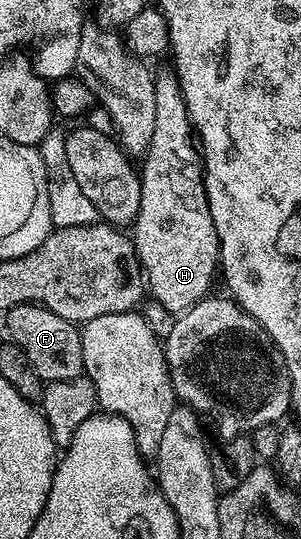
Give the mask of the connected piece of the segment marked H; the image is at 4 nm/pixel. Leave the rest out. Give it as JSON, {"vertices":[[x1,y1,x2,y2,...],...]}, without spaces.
{"vertices":[[158,72,155,77,155,132,151,134,151,143,149,149,145,152,143,160,139,165,139,176,141,179,141,202,139,203,139,211,137,219,131,226,131,240,133,249,137,252,137,259,141,263,141,271,147,282,147,293,151,298,154,297,167,312,172,315,180,315,186,309,191,308,195,303,199,303,203,298,210,296,213,285,213,273,218,272,219,258,217,255,217,236,215,235,215,227,211,223,211,215,209,214,209,204,207,203,207,191,205,190,205,170,203,168,203,158,199,152,198,142,195,140,195,130,193,124,189,122,189,112,185,106,185,100,181,94,181,88,177,82,176,76,172,72]]}

